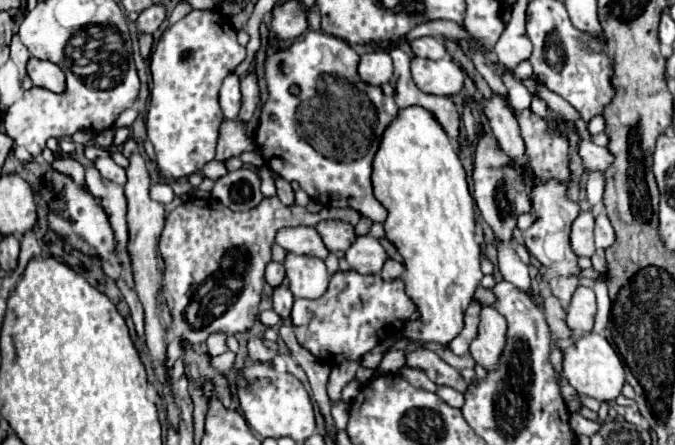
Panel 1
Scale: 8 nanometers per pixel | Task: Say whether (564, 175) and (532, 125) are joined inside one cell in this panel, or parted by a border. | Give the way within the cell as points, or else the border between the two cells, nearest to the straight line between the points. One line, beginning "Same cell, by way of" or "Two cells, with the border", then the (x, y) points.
Same cell, by way of (548, 150)

